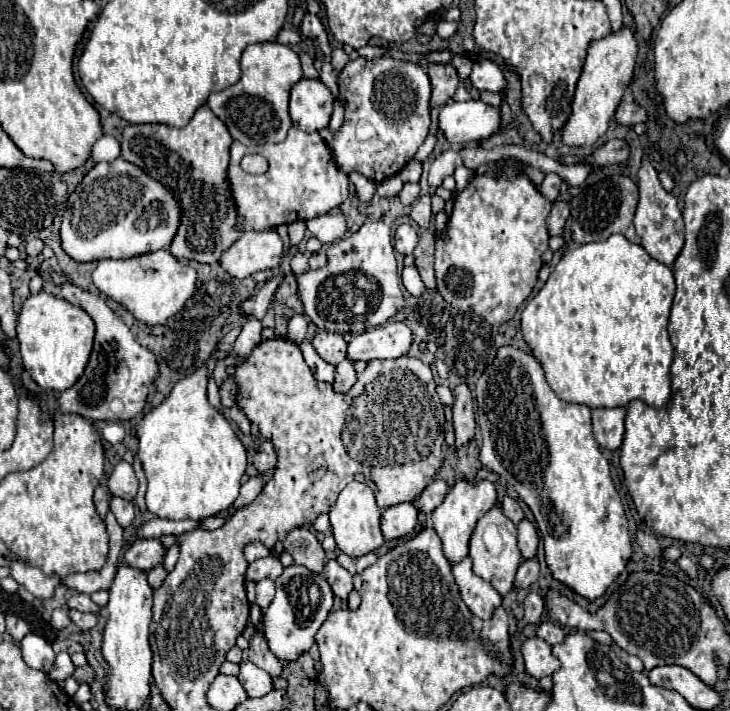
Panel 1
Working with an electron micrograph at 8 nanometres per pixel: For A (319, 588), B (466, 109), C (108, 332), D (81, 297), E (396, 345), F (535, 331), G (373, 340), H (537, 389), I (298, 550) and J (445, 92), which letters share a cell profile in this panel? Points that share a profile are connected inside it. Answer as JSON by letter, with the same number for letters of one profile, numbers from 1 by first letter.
{"A":1,"B":2,"C":3,"D":3,"E":4,"F":5,"G":4,"H":6,"I":7,"J":8}

